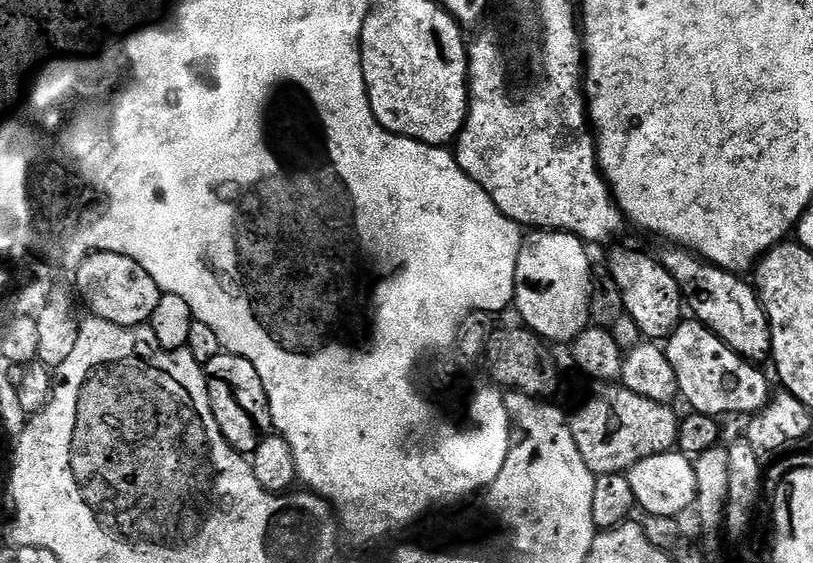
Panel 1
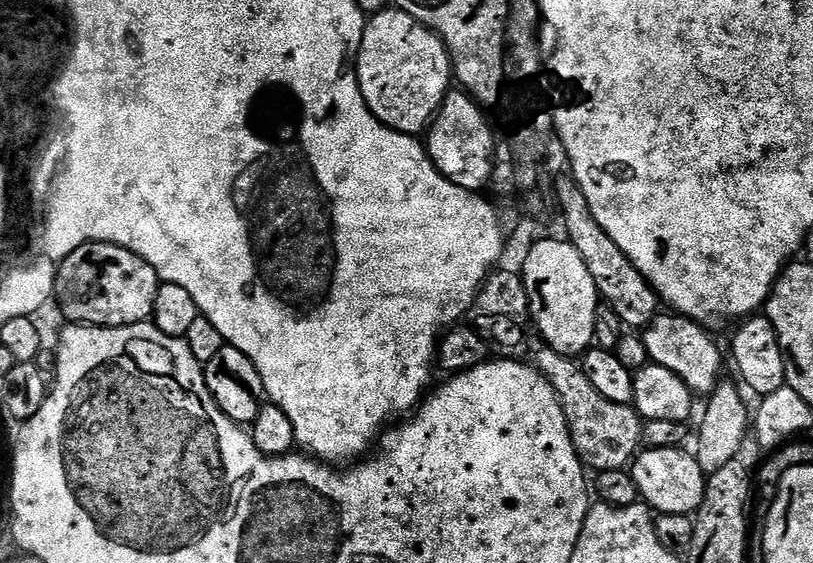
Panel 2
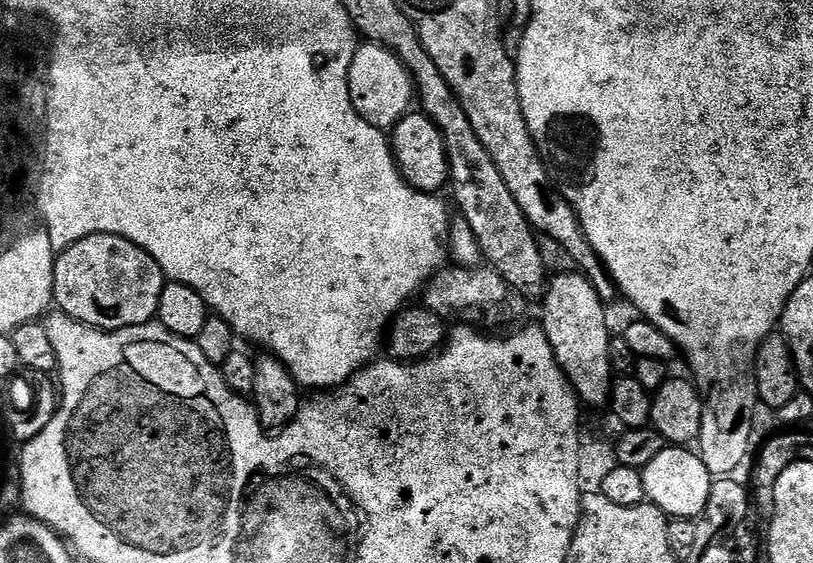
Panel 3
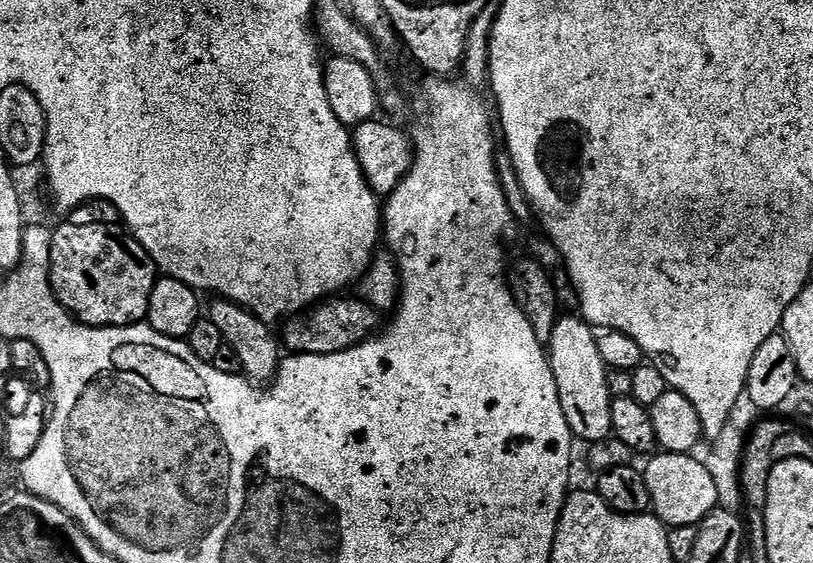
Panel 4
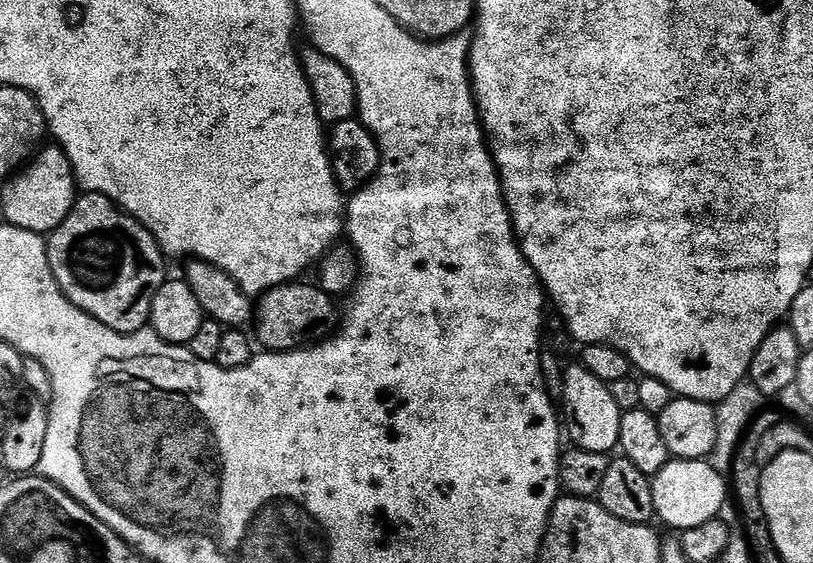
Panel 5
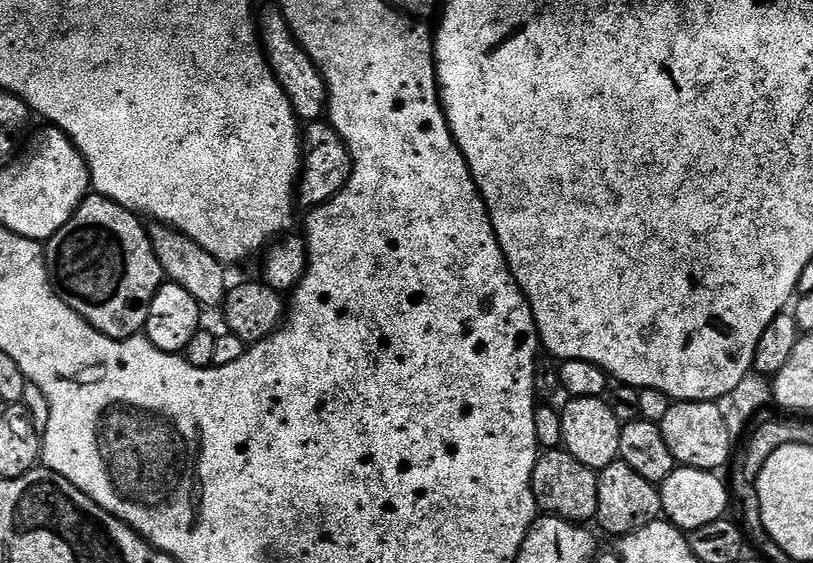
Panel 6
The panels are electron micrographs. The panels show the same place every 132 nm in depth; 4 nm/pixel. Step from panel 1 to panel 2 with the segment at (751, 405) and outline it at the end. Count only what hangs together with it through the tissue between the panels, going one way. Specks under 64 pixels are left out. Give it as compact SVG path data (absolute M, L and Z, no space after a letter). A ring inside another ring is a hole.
M679 314L657 315L656 319L643 329L642 335L646 342L648 359L658 366L666 366L673 374L678 374L682 382L693 394L711 394L716 385L721 383L720 348L707 336L705 329L695 320L688 320Z

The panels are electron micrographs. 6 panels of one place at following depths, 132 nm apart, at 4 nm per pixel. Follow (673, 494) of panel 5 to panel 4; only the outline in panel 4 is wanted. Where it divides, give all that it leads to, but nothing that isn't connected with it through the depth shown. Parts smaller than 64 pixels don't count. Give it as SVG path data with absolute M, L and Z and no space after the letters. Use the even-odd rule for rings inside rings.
M665 452L653 455L648 468L643 469L644 481L650 490L651 511L668 528L699 525L716 511L719 498L709 470L695 455L683 452Z

